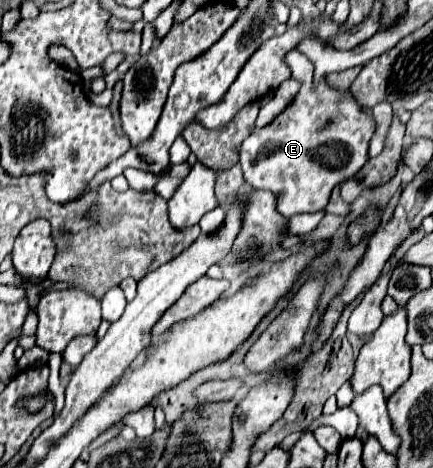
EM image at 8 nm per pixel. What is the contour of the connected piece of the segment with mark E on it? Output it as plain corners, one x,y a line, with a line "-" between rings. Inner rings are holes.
291,49
285,55
285,63
293,71
293,77
299,79
303,85
299,93
295,95
293,103
287,105
287,109
275,117
269,125
255,129
241,145
241,157
239,165
243,167
245,181
255,189
269,189
279,199
279,213
285,217
293,217
297,213
315,213
327,207
331,199
331,191
341,185
347,179
353,179
363,165
367,163
369,155
369,141
377,129
373,117
365,113
361,107
357,107
357,101
343,91
331,89
325,81
321,81
313,89
313,63
299,53
297,49

